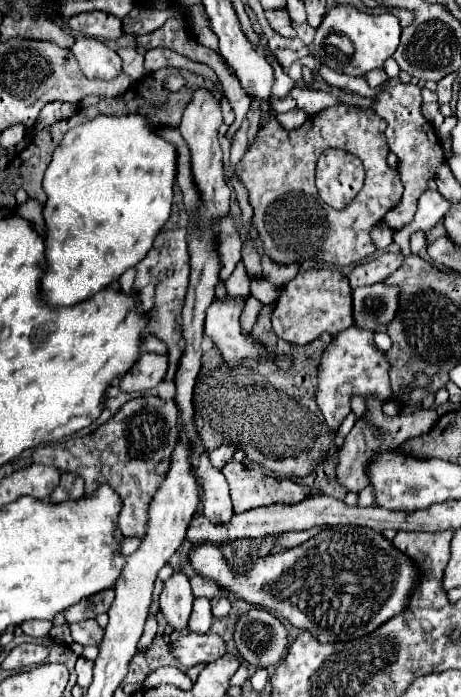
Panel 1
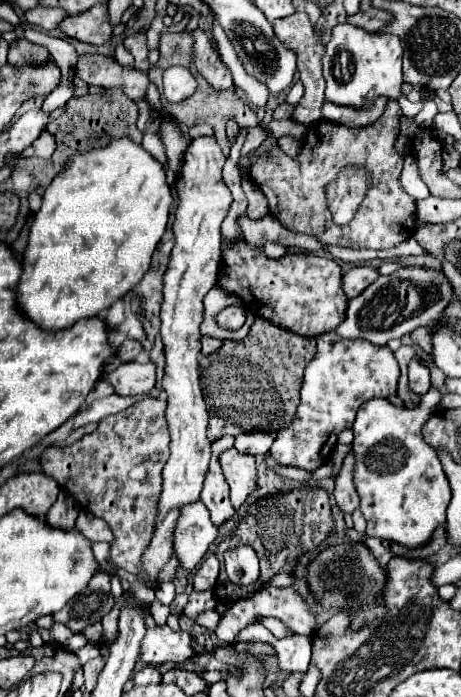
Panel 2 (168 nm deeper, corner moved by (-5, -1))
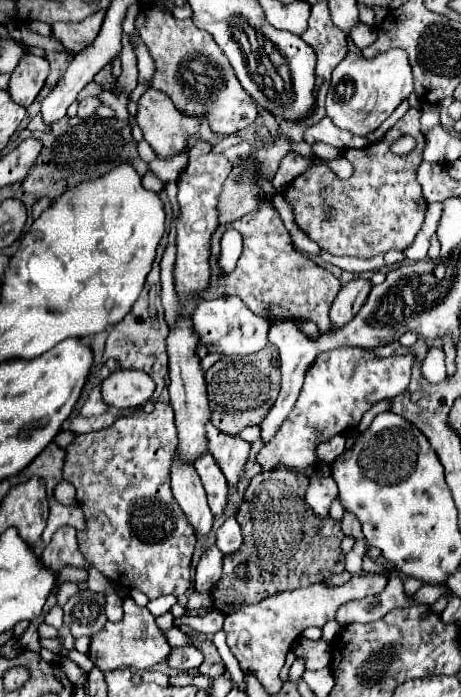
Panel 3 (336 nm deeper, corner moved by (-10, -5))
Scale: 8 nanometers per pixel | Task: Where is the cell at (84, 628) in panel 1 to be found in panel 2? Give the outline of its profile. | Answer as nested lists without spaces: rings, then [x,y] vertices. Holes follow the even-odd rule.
[[[54,624],[52,628],[50,628],[50,636],[54,638],[54,642],[58,642],[58,644],[64,644],[70,636],[72,636],[72,632],[64,626],[64,624]]]

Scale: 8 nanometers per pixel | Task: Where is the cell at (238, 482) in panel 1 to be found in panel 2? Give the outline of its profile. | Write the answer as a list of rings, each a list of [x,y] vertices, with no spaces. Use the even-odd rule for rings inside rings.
[[[234,448],[220,454],[220,466],[230,486],[230,500],[234,508],[240,508],[246,496],[256,488],[256,466],[254,456],[240,454]]]

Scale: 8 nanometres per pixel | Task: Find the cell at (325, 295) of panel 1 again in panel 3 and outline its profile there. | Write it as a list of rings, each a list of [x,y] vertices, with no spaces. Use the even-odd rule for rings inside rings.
[[[265,202],[257,214],[249,214],[239,222],[231,222],[229,226],[219,226],[213,234],[213,254],[211,266],[215,266],[215,278],[211,280],[209,290],[203,294],[205,300],[213,300],[219,296],[239,296],[253,314],[261,318],[283,318],[283,320],[309,320],[317,324],[319,332],[329,332],[333,328],[329,318],[329,308],[341,288],[341,282],[327,272],[323,266],[315,264],[311,258],[303,256],[291,246],[289,232],[285,230],[277,210],[271,202]],[[235,228],[243,236],[243,254],[237,262],[237,268],[221,276],[219,266],[219,240],[225,230]]]

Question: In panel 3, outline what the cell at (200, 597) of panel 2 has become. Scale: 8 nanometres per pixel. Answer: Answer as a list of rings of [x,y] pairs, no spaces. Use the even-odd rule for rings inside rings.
[[[211,546],[209,550],[205,550],[195,570],[195,590],[197,592],[213,590],[213,586],[221,578],[221,564],[223,564],[223,552],[217,546]]]

